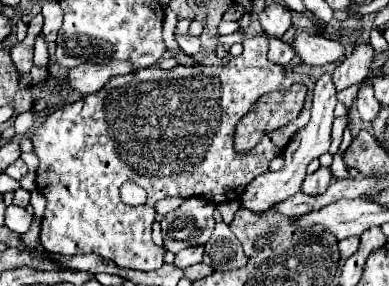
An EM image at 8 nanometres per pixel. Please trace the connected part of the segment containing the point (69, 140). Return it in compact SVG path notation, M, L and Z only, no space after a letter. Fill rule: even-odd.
M260 34L252 40L244 40L244 52L238 58L228 60L222 66L176 66L162 70L150 66L136 70L128 76L112 78L100 92L88 94L74 104L66 104L54 110L46 122L34 132L34 154L40 158L36 172L38 192L46 198L46 212L42 218L40 242L52 254L76 256L76 254L98 254L112 260L120 268L132 270L158 270L164 260L164 248L152 242L152 225L156 212L154 204L164 196L190 198L198 196L208 202L230 202L242 196L244 188L260 174L268 172L268 164L274 156L280 156L292 136L308 124L308 110L312 102L312 88L315 84L306 74L284 74L282 66L272 64L267 58L269 40ZM294 82L302 82L308 88L306 108L302 108L298 120L268 132L266 140L260 140L248 154L234 150L234 130L238 120L258 102L260 96L290 88ZM134 182L148 192L146 206L126 206L120 200L120 186Z

